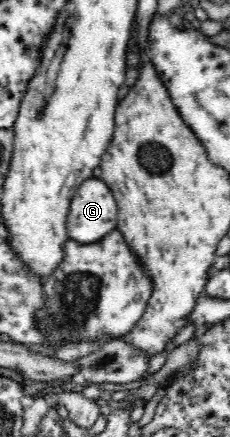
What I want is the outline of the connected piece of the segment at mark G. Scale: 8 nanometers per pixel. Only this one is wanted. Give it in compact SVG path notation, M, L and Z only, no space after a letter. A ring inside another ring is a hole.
M101 178L86 179L70 201L67 231L70 239L91 244L109 235L115 227L117 205Z

